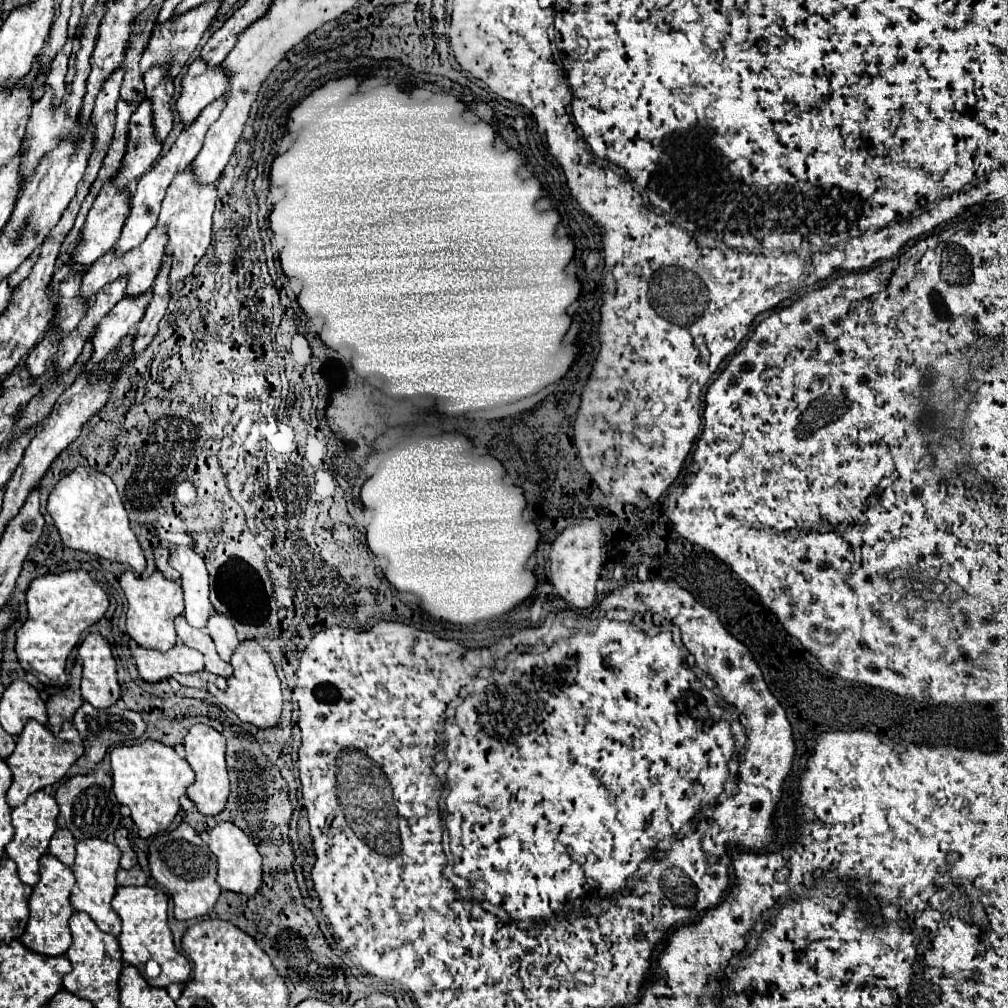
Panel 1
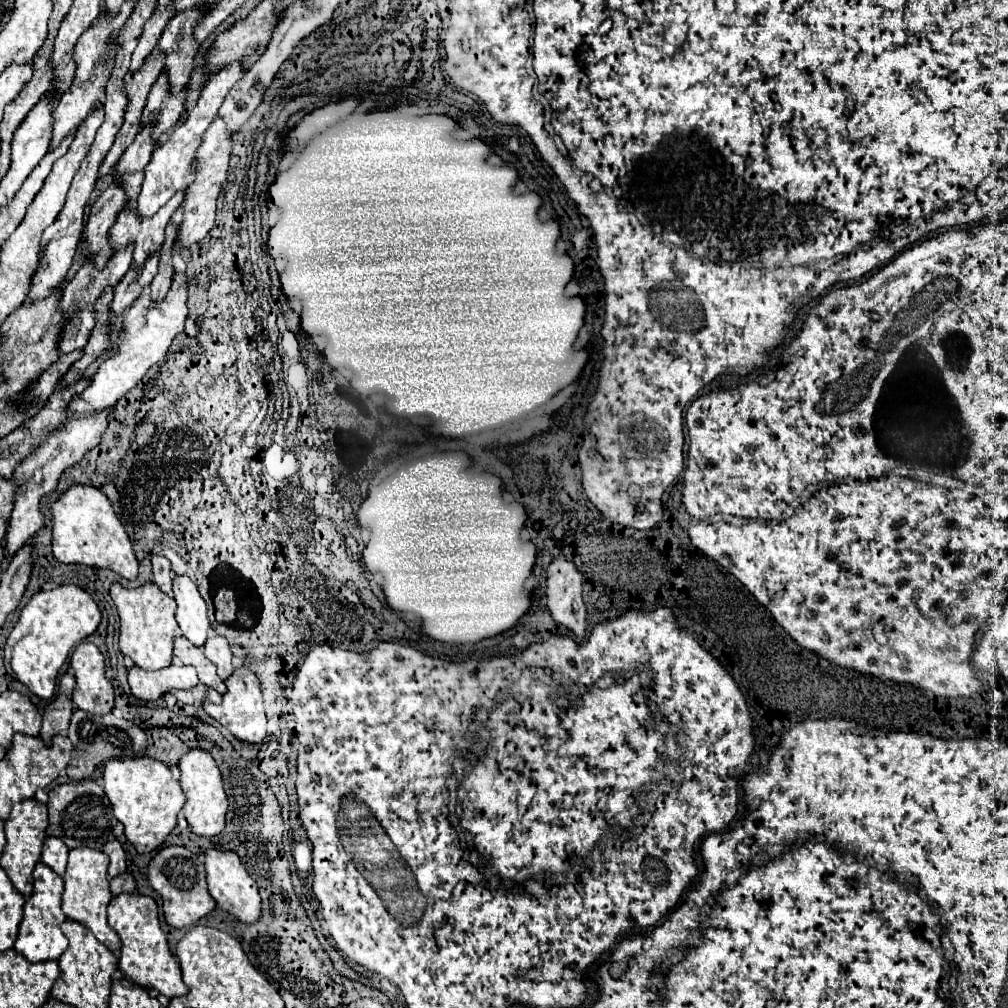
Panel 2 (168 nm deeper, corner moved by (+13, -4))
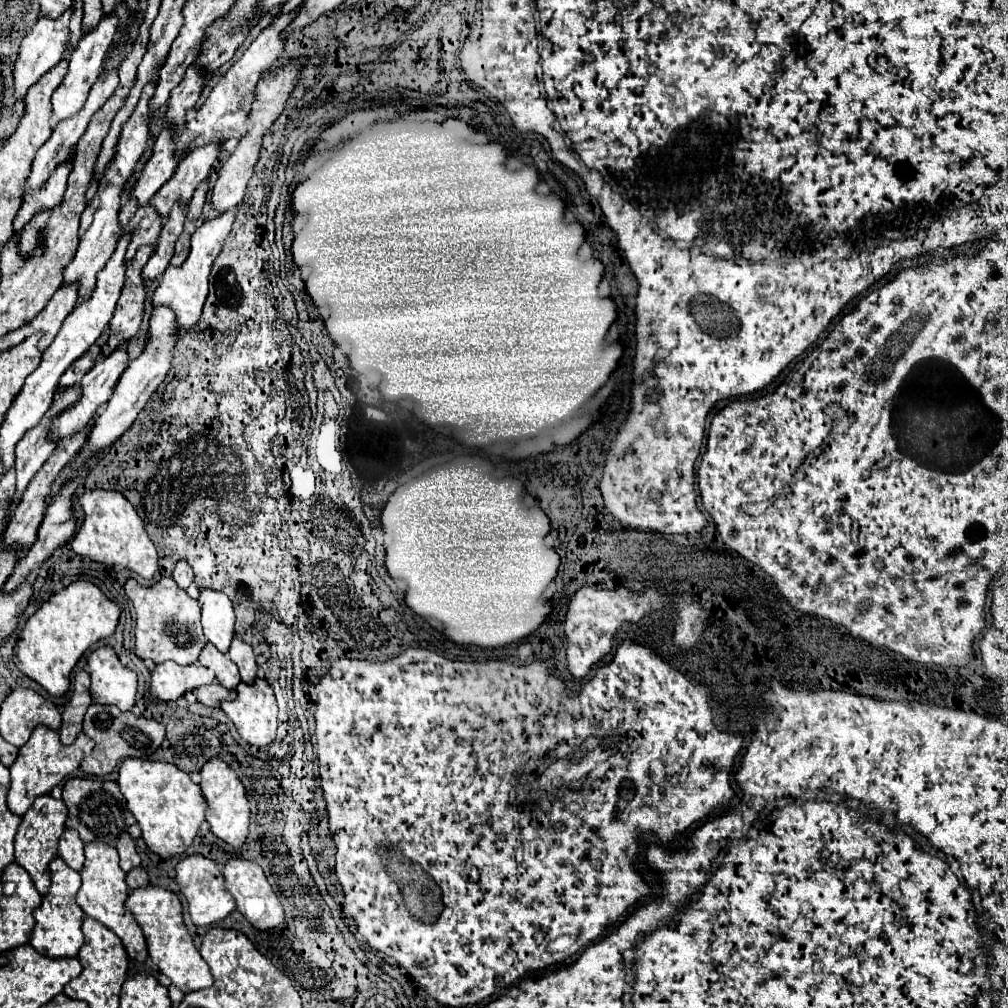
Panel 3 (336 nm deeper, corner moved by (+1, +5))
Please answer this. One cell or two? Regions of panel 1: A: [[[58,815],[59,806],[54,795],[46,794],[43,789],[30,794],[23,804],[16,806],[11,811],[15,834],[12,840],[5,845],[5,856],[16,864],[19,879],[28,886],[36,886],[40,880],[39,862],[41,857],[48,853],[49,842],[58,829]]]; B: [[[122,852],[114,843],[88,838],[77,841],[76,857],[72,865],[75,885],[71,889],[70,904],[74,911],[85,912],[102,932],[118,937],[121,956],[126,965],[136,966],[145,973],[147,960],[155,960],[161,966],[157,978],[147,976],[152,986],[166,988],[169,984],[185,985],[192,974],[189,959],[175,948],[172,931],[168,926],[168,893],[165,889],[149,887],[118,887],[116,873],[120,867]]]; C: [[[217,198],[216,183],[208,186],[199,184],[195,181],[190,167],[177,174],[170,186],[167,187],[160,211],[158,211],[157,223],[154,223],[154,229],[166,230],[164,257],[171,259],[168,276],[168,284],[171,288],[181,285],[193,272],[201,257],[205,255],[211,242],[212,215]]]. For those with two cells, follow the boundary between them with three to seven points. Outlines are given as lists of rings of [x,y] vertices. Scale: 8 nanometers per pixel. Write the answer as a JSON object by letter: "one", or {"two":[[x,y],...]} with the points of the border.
{"A":"one","B":{"two":[[118,887],[110,901],[112,910],[121,925],[118,937]]},"C":"one"}

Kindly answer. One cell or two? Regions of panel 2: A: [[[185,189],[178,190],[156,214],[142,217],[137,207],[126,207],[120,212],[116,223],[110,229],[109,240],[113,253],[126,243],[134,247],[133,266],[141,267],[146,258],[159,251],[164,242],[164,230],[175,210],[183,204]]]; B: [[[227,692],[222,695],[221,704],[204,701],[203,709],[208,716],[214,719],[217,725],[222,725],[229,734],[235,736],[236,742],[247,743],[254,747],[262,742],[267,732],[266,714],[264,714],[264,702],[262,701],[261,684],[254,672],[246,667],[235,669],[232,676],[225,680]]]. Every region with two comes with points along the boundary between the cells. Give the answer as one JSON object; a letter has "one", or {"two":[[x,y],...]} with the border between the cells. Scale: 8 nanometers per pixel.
{"A":"one","B":"one"}

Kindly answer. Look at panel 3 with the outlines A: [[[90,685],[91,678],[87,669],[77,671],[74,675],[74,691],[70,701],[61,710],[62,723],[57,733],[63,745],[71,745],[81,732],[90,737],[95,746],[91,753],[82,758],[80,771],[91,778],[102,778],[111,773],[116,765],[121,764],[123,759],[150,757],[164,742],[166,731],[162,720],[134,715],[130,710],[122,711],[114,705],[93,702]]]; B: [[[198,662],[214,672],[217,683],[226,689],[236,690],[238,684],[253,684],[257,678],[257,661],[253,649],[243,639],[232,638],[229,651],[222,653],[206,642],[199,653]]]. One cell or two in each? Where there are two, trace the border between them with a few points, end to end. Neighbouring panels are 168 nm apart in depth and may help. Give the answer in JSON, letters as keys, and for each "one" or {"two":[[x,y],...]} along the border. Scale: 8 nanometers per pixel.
{"A":{"two":[[93,702],[85,710],[82,720],[83,731]]},"B":{"two":[[227,653],[227,656],[237,667],[241,681]]}}

